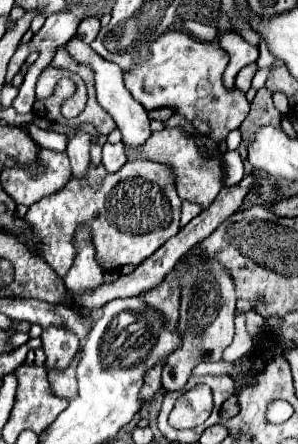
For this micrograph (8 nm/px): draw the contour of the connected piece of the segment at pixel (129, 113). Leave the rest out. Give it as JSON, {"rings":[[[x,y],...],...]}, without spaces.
{"rings":[[[73,37],[69,43],[67,43],[67,51],[69,55],[75,59],[75,61],[81,61],[83,65],[89,65],[93,71],[95,71],[95,89],[97,89],[97,101],[99,105],[109,111],[109,115],[113,117],[113,121],[117,123],[121,135],[123,135],[123,143],[125,147],[131,147],[131,149],[137,149],[141,145],[145,145],[145,141],[153,135],[149,123],[149,113],[145,111],[145,107],[133,99],[133,95],[127,91],[127,87],[123,85],[123,71],[115,65],[115,63],[109,63],[105,61],[103,57],[97,57],[97,53],[93,53],[93,49],[83,43],[81,39]]]}

